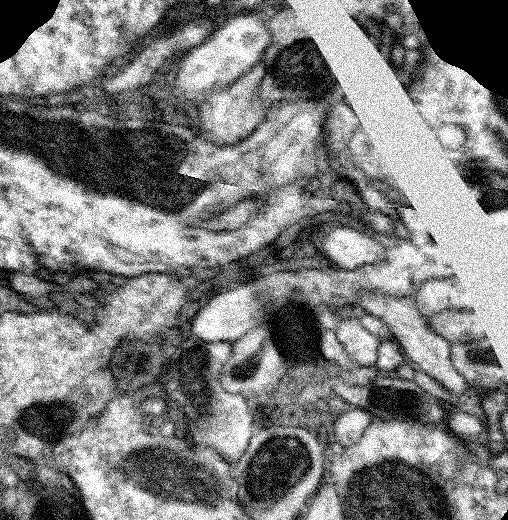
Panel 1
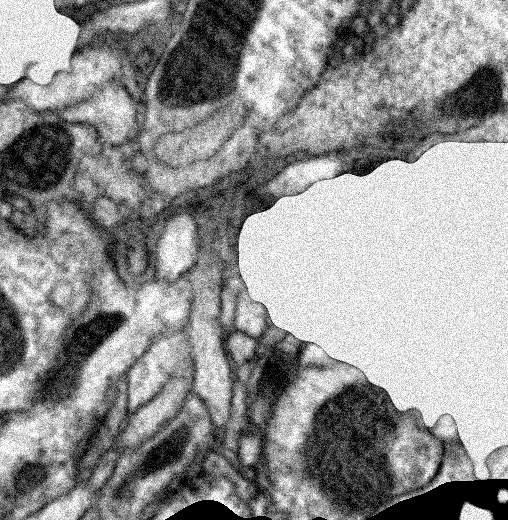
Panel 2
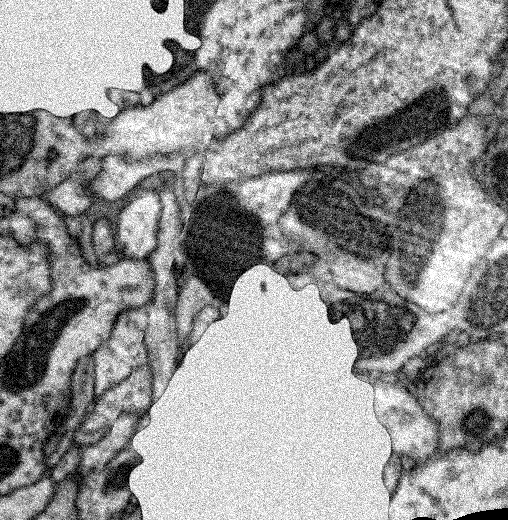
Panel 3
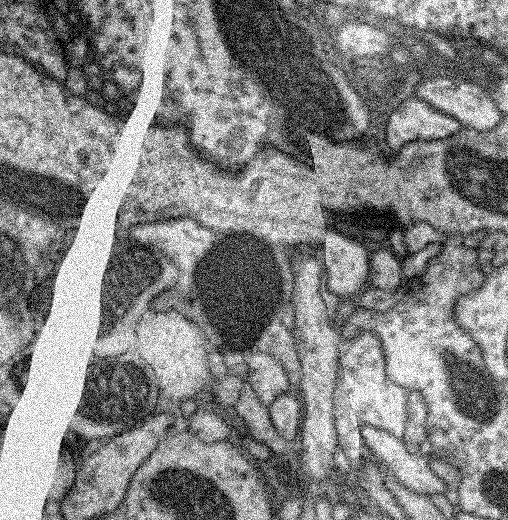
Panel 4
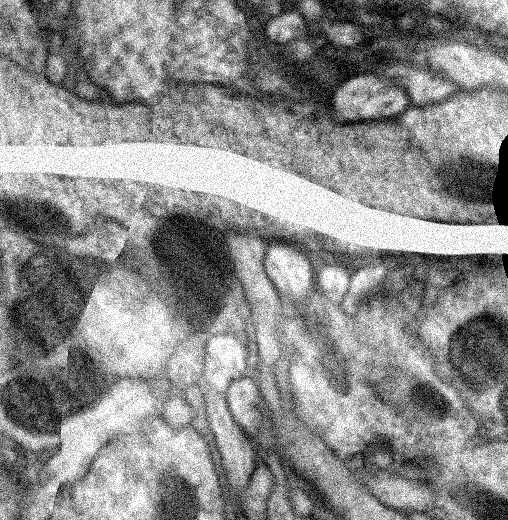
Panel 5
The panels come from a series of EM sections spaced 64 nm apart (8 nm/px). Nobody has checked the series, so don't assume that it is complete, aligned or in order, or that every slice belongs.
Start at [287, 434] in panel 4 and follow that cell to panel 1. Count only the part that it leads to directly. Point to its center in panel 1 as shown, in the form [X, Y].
[390, 357]

